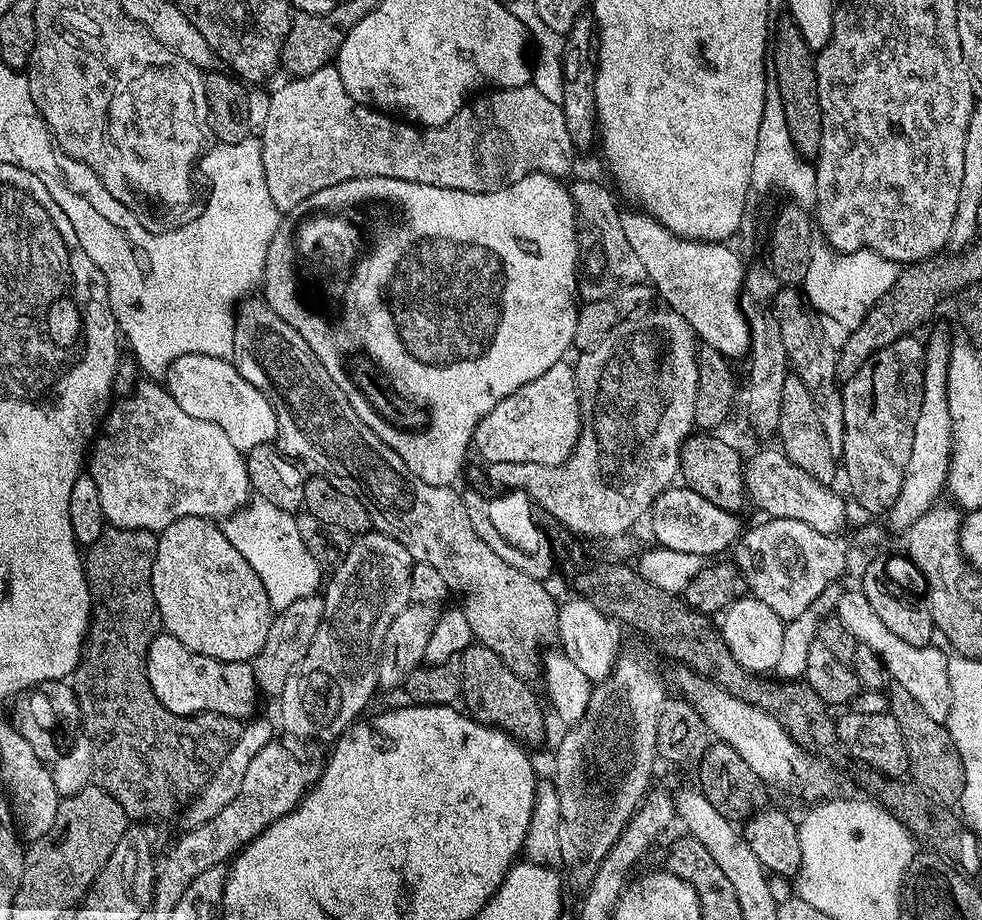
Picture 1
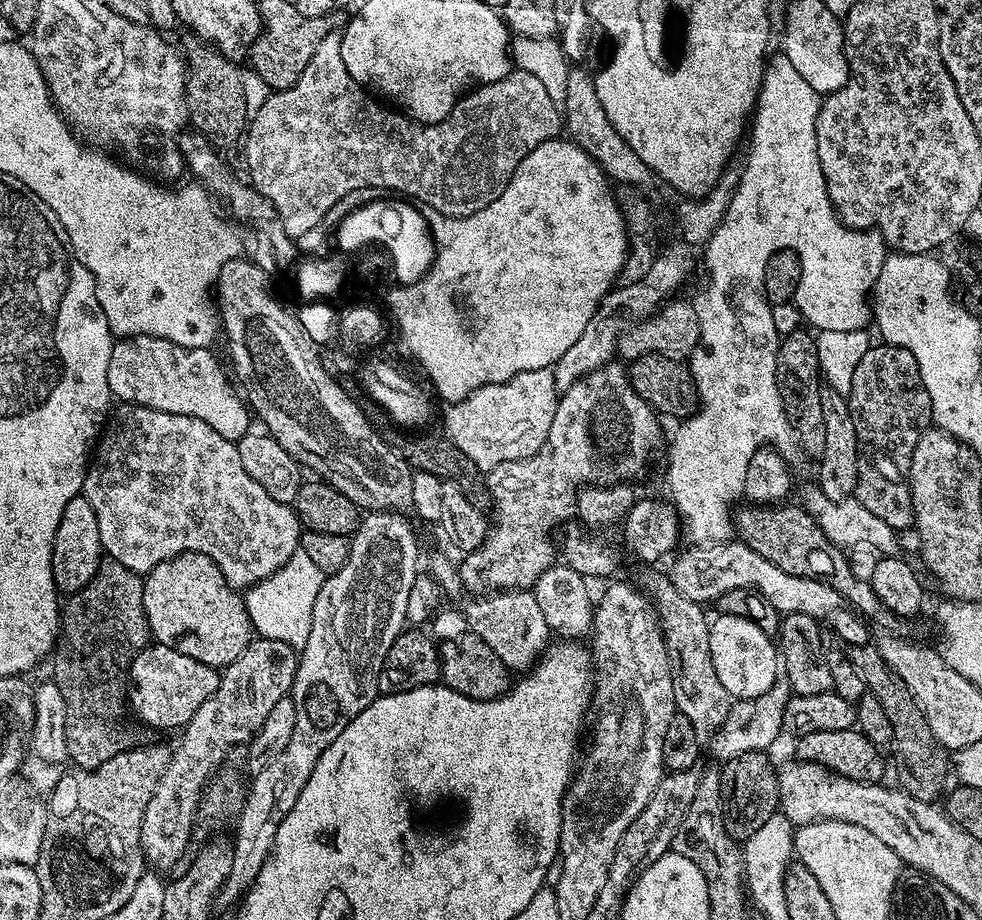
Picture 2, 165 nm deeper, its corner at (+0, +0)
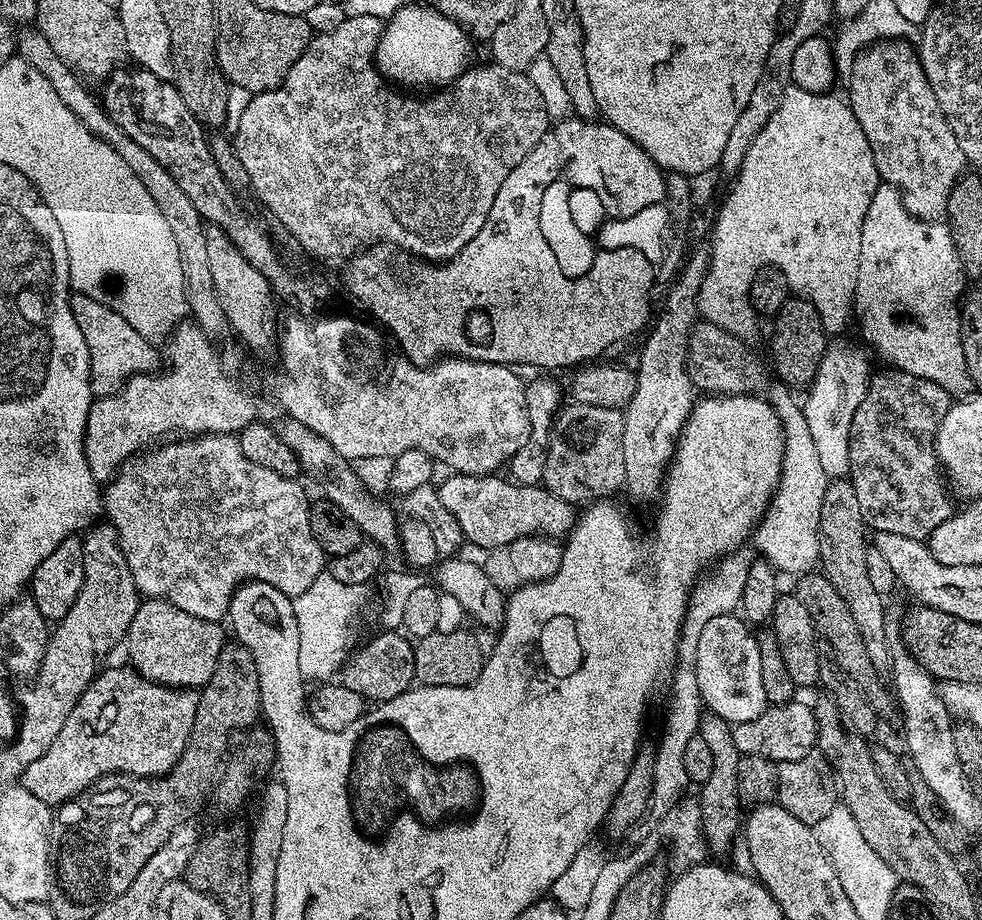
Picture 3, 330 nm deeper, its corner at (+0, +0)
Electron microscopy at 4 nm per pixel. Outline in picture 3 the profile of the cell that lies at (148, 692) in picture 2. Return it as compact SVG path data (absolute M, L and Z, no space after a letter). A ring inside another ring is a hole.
M128 666L106 668L92 679L74 710L70 710L66 726L62 726L58 738L54 738L50 750L26 766L22 777L23 788L50 806L59 806L87 793L95 785L92 784L95 780L112 776L115 772L125 772L128 778L167 776L186 750L190 730L194 730L197 693L190 688L170 688L167 684L156 684Z

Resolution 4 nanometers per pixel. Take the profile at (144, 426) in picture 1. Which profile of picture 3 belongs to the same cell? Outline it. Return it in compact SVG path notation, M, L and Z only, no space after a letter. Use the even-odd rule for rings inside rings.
M215 432L205 436L190 436L173 440L176 440L173 444L161 443L129 460L111 480L107 481L102 492L103 515L105 517L108 515L107 523L116 532L120 549L126 558L126 566L130 568L130 574L134 578L141 597L169 600L174 606L186 610L186 614L190 614L194 618L220 622L227 617L232 593L240 587L242 582L249 580L266 582L270 586L282 590L282 594L293 598L310 590L313 582L325 571L326 557L324 551L318 546L318 542L314 542L314 534L310 530L310 514L308 513L310 499L308 500L303 486L299 484L299 479L274 474L274 470L266 470L263 466L257 466L256 463L250 462L250 458L246 458L246 454L242 454L239 439L227 432Z

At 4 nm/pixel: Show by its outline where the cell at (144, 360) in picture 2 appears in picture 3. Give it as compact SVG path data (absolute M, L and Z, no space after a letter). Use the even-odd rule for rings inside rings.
M76 294L70 299L70 310L74 314L74 322L78 322L78 330L82 330L82 338L86 338L86 350L90 350L93 397L114 394L130 377L139 376L141 372L154 372L161 367L162 356L156 353L157 345L138 334L138 330L134 330L122 314L110 310L110 306Z

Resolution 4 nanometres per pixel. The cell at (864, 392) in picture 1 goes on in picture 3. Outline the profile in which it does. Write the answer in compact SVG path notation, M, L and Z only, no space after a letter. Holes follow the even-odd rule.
M899 370L888 371L892 372L880 372L877 376L875 373L875 375L869 379L866 398L862 398L858 410L854 410L854 418L850 426L850 438L848 439L848 445L850 446L848 471L850 473L852 485L854 486L854 494L858 494L858 506L860 507L860 513L862 514L864 523L873 533L885 532L886 534L902 534L902 538L914 538L915 540L927 541L931 531L937 529L942 522L946 521L954 513L954 507L952 507L953 497L946 487L946 480L942 475L940 462L936 459L936 453L934 451L936 431L942 422L942 418L948 413L950 407L950 394L945 388L935 384L933 380L927 380L921 376L915 376L909 372L902 372Z

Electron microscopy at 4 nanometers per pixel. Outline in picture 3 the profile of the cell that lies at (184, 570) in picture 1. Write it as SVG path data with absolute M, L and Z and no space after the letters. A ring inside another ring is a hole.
M145 599L128 627L126 645L128 644L128 656L132 659L131 667L156 684L167 684L170 688L199 690L206 682L210 682L214 666L218 666L220 651L224 649L226 637L220 627L219 623L186 614L186 610L174 606L169 600Z

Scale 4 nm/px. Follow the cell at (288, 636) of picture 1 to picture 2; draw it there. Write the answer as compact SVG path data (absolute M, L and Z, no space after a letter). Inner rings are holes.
M256 638L237 660L220 672L218 690L198 706L194 718L184 725L179 733L180 745L171 749L170 762L158 786L154 786L150 802L146 802L146 814L142 814L142 846L147 863L153 869L172 868L183 858L194 837L204 787L216 775L228 751L239 744L247 745L262 722L266 722L270 710L291 693L297 663L297 649L286 642Z

